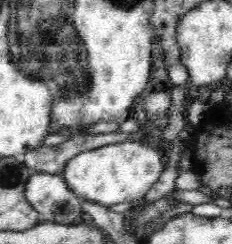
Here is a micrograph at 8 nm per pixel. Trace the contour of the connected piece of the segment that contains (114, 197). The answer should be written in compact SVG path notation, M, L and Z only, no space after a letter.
M122 141L76 154L64 167L64 181L79 199L114 206L122 202L141 202L164 170L164 155L140 141Z

